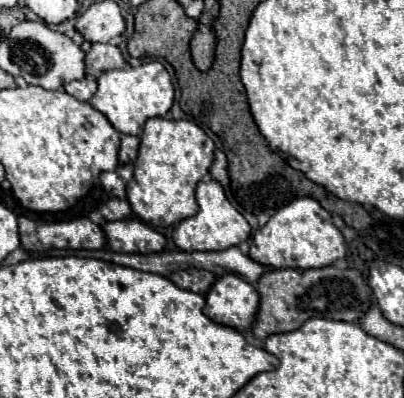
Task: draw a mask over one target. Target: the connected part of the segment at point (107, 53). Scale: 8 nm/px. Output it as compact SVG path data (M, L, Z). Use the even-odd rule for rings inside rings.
M93 44L91 50L85 56L85 66L87 66L87 74L93 76L101 76L105 70L113 70L113 68L125 68L127 62L121 54L121 50L113 44Z

